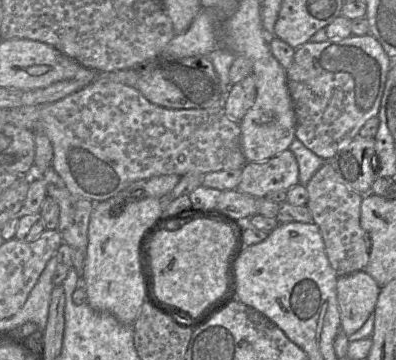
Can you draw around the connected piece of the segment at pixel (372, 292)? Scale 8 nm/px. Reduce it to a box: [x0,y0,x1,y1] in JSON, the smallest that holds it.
[337,270,380,336]

